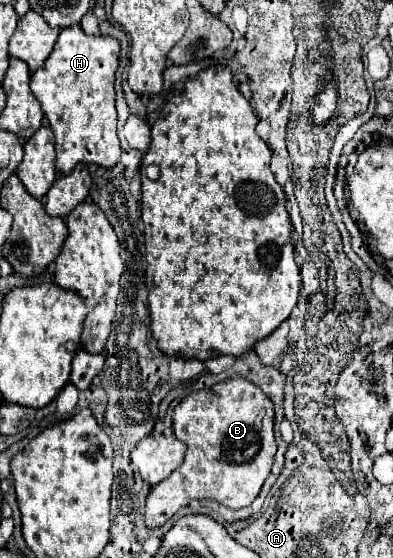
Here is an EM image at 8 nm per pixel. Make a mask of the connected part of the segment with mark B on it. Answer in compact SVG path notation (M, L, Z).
M231 377L209 389L201 389L187 395L173 409L173 431L175 437L187 447L185 459L177 471L173 471L167 479L151 487L145 509L147 527L163 525L169 517L173 517L193 499L213 499L229 509L241 509L255 501L265 479L271 473L273 457L277 451L273 437L273 403L269 397L265 397L261 389L257 389L257 385L249 383L245 377Z

